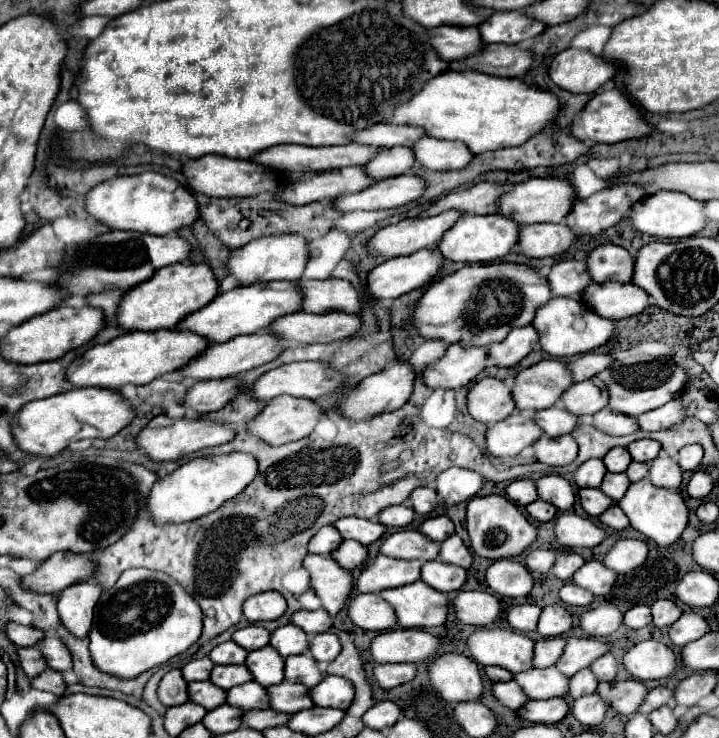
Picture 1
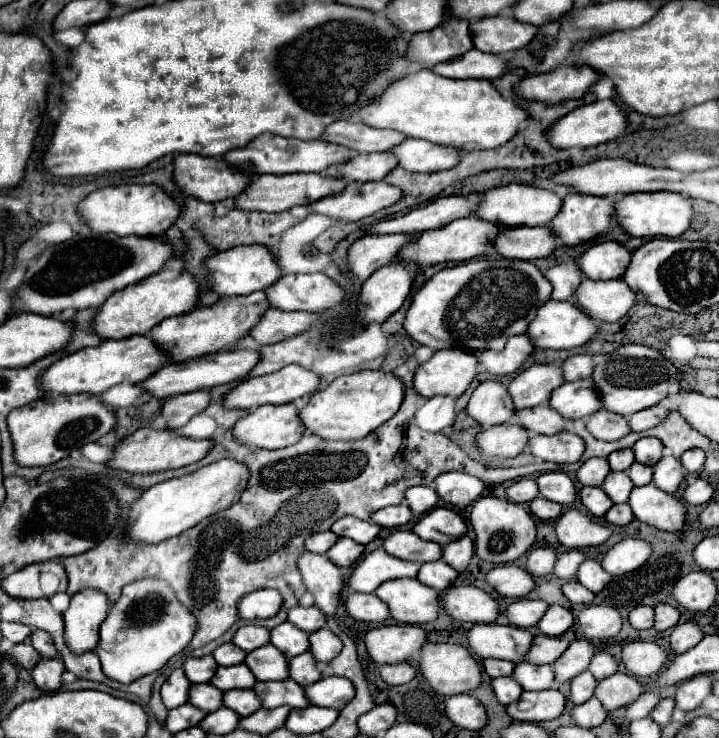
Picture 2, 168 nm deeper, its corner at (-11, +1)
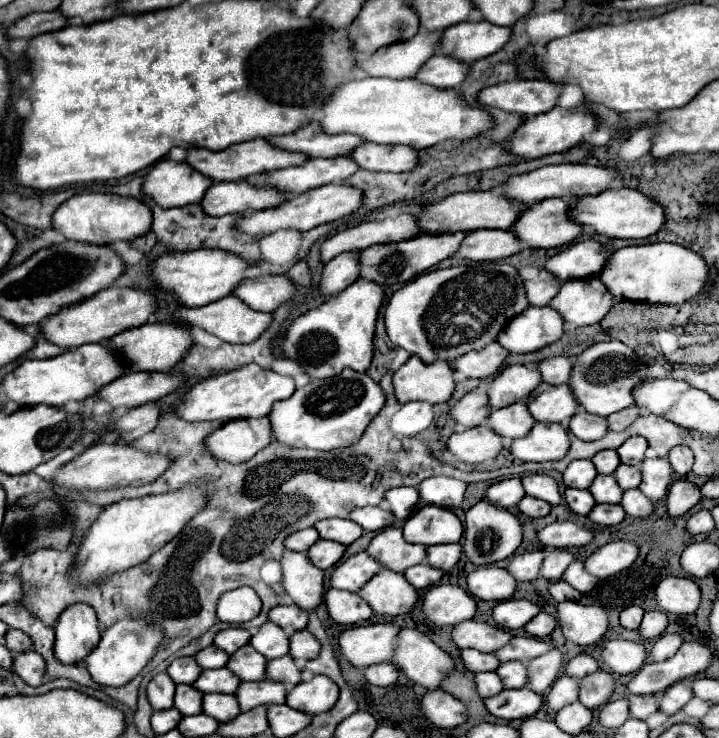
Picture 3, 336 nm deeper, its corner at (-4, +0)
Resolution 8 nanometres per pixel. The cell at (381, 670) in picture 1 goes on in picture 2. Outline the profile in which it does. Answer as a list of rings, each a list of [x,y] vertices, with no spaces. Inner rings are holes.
[[[395,663],[379,667],[379,675],[387,685],[403,685],[415,677],[415,667],[409,663]]]

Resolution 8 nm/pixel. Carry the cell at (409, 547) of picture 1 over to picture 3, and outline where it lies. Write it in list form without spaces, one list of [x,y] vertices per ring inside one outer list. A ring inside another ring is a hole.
[[[394,526],[380,530],[366,552],[392,572],[404,572],[406,568],[426,560],[426,546],[406,542],[400,528]]]

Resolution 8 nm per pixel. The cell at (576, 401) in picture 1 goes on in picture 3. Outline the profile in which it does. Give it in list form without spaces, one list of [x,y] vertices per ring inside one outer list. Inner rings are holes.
[[[540,384],[528,396],[528,410],[538,422],[566,424],[576,414],[578,400],[574,398],[568,384],[560,384],[560,386]]]

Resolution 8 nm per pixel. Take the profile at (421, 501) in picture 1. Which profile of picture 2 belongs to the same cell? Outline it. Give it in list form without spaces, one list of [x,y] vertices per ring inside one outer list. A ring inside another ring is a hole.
[[[419,485],[419,487],[409,487],[409,489],[405,491],[405,503],[409,505],[409,509],[411,509],[415,515],[425,515],[425,513],[431,511],[433,507],[437,507],[439,497],[437,497],[437,493],[435,493],[433,487]]]

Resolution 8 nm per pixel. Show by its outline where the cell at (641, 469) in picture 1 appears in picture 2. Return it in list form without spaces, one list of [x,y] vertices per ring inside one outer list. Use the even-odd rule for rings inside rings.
[[[633,463],[633,465],[627,469],[627,475],[631,477],[631,481],[633,481],[637,487],[641,487],[641,485],[651,483],[651,477],[653,477],[653,467],[643,465],[643,463]]]

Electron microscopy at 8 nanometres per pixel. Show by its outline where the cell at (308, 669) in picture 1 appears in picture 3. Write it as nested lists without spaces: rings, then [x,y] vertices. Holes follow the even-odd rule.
[[[286,654],[284,658],[276,658],[268,662],[268,680],[276,680],[282,682],[286,686],[296,686],[298,678],[300,678],[300,670],[294,664],[294,658],[290,654]]]

